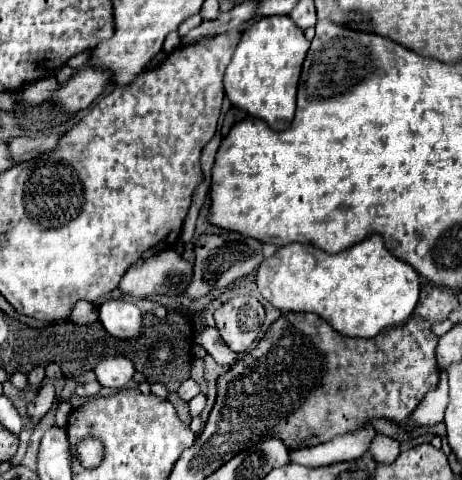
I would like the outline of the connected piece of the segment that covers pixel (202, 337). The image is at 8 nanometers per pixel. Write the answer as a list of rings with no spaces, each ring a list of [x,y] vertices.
[[[205,325],[199,333],[195,333],[195,343],[201,345],[219,365],[233,367],[237,363],[237,353],[233,353],[219,337],[219,331],[215,327]]]

